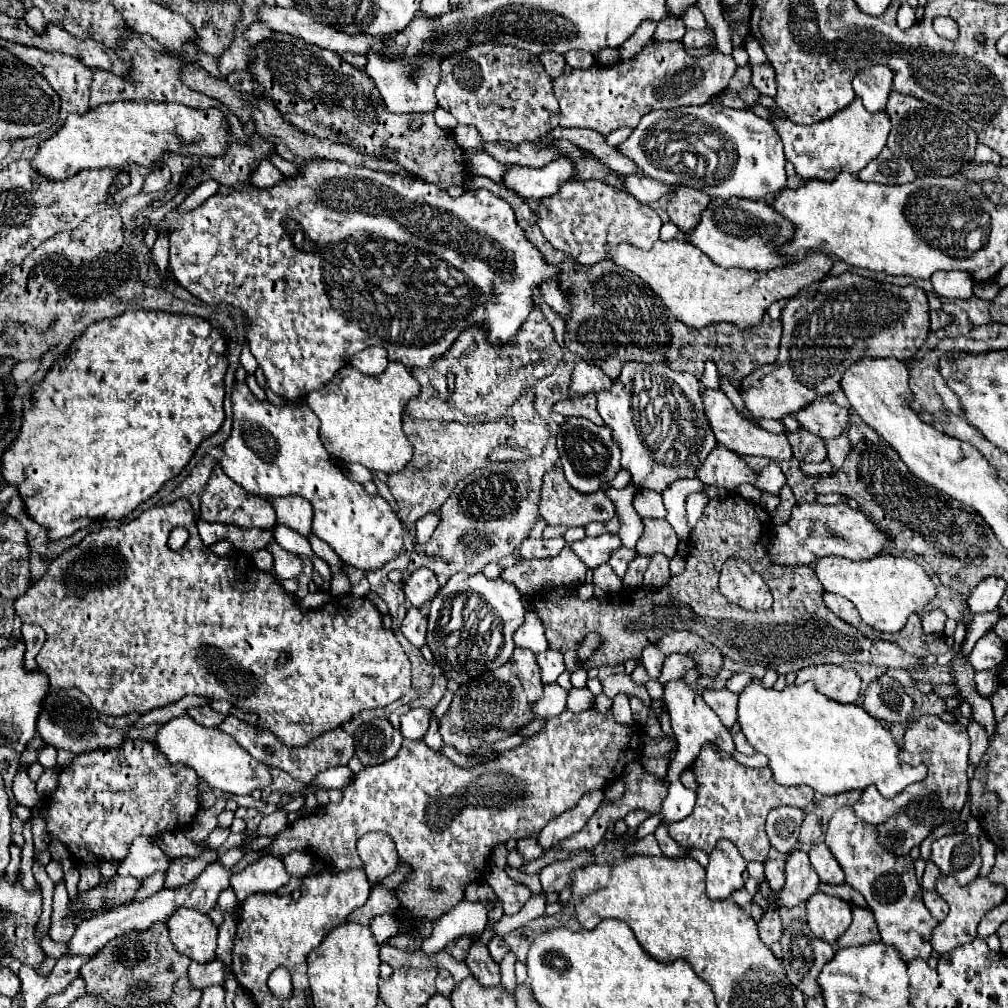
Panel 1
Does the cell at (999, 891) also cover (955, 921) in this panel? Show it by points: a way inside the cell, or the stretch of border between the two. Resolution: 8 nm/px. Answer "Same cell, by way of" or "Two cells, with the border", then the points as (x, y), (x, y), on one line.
Same cell, by way of (976, 892), (969, 903)

